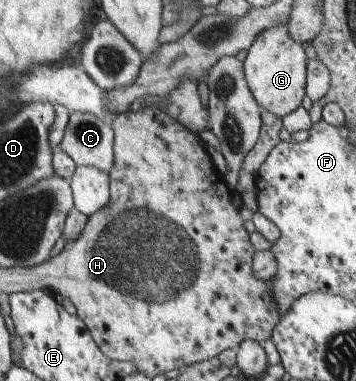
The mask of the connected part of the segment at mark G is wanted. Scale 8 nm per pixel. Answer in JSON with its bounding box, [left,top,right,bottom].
[245,24,306,118]

